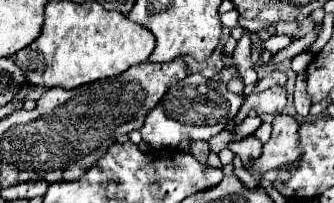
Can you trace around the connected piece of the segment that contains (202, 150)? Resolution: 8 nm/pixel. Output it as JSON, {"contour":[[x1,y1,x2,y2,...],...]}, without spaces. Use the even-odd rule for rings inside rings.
{"contour":[[204,140,192,142,190,152,192,152,192,156,198,158,200,162,206,162,206,158,208,158,208,154,210,154,210,146,208,146,208,142,204,142]]}

